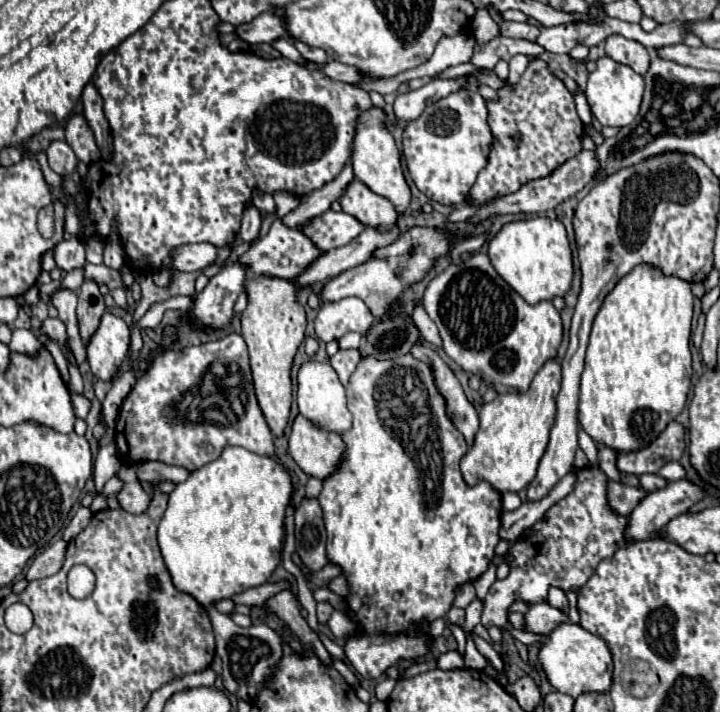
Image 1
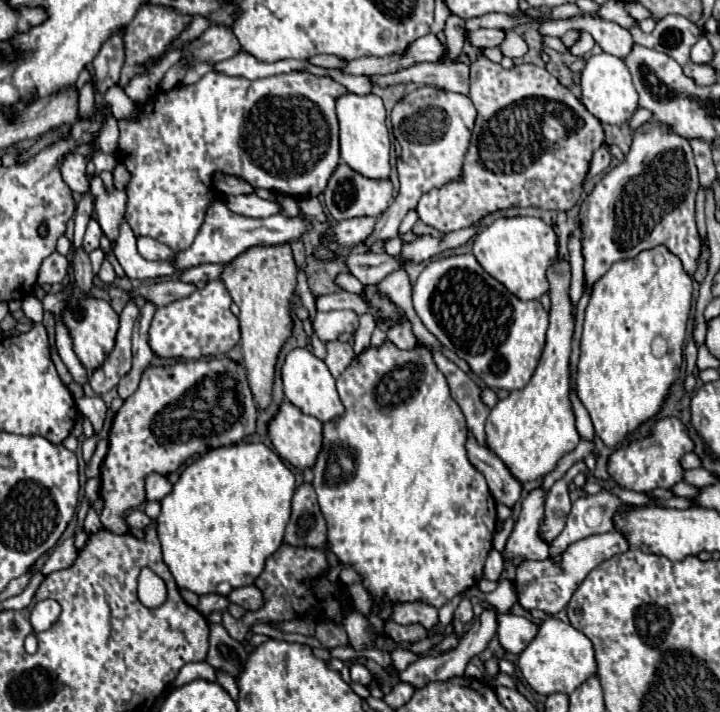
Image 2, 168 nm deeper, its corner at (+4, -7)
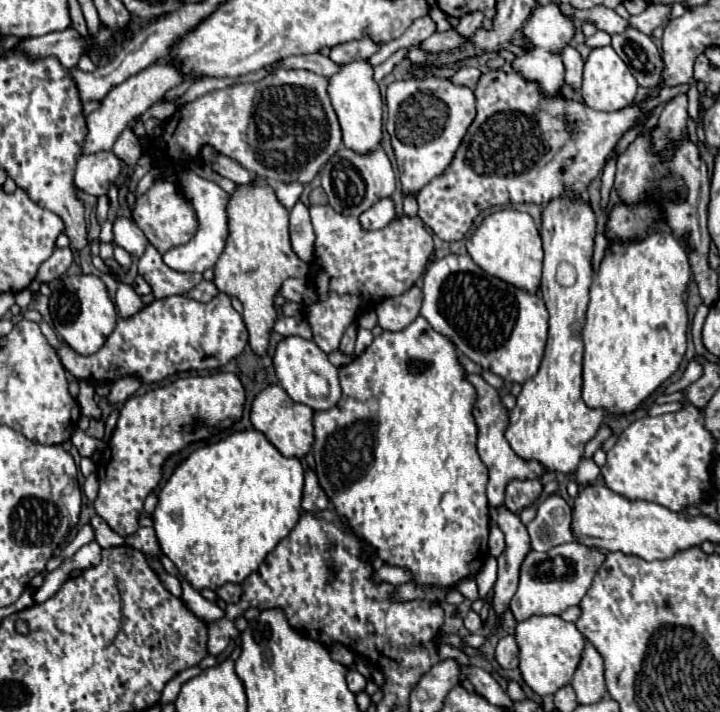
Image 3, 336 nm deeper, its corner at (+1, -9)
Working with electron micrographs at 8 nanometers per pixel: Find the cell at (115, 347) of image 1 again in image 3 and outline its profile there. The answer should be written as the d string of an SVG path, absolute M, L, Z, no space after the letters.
M65 276L65 278L61 278L53 286L49 310L53 316L55 330L81 356L95 354L105 344L105 338L109 338L109 334L115 330L117 318L119 318L115 312L113 300L107 296L105 284L97 276Z

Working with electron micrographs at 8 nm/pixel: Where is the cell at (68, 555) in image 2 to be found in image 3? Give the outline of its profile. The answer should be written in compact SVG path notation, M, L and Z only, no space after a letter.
M91 473L85 479L85 482L82 487L84 495L87 497L89 501L94 502L98 495L98 489L99 489L99 480L97 478L97 474Z

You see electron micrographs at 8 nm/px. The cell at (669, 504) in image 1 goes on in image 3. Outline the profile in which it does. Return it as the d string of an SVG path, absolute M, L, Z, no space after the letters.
M577 540L555 546L553 550L547 552L535 552L535 550L529 552L525 562L521 564L519 588L511 598L511 610L517 622L527 620L531 616L561 614L565 608L579 604L603 562L605 554L601 550L589 550L589 546L581 546L581 542Z

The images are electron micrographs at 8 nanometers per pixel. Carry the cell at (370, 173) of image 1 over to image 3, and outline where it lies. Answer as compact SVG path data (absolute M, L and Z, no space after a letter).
M351 62L341 66L341 72L329 78L329 98L343 130L343 144L357 154L369 154L369 150L377 150L383 138L383 100L379 94L379 86L373 80L373 68L367 62Z

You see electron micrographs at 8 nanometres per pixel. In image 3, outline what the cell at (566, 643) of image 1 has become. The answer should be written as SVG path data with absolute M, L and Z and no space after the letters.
M533 616L517 624L515 638L519 644L521 676L535 694L555 694L561 686L573 682L573 674L585 650L585 638L573 622L565 622L559 616Z

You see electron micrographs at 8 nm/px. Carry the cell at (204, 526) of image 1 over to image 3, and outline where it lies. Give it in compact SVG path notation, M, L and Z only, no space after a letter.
M243 430L217 444L195 450L175 468L173 476L159 492L153 528L163 554L195 590L217 590L227 582L241 584L259 568L279 540L293 530L301 516L301 492L303 466L299 458L285 458L259 430Z

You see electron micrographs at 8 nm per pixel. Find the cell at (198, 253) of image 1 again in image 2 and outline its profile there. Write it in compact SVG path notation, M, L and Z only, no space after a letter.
M138 236L136 248L138 248L138 254L146 260L168 260L174 256L174 252L170 248L166 248L164 244L160 244L158 240L154 240L150 236Z

